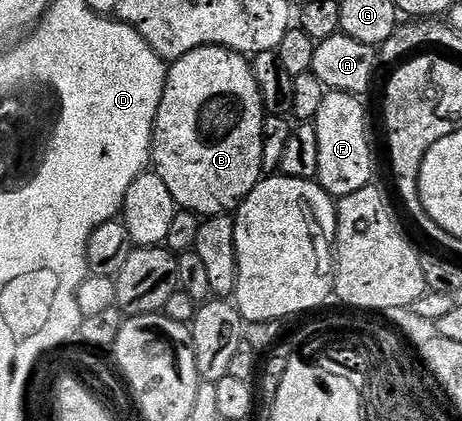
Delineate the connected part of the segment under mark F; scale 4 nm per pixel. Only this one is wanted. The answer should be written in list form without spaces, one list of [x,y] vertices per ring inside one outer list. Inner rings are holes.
[[[326,92],[323,107],[319,107],[316,119],[319,135],[319,171],[316,182],[329,192],[330,197],[340,199],[363,191],[373,180],[373,141],[369,138],[369,121],[365,118],[366,102],[350,93]]]

